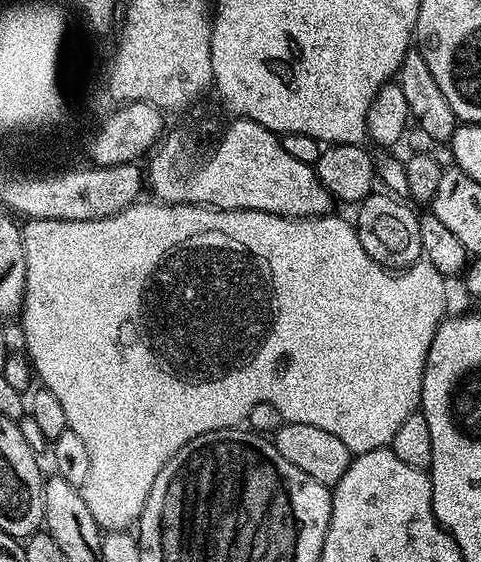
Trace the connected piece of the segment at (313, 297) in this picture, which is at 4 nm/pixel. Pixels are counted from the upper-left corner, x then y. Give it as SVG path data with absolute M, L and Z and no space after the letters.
M149 199L146 205L141 204L128 205L123 211L94 221L35 221L29 219L24 222L21 234L25 244L25 258L27 259L27 281L25 283L25 301L21 305L19 322L26 335L27 357L35 370L36 376L38 378L41 376L40 384L49 389L51 395L55 395L59 399L59 404L63 407L63 415L67 415L68 429L75 431L75 435L79 435L80 441L84 444L87 459L91 462L83 486L85 502L95 519L95 523L100 525L102 530L125 529L132 521L134 524L140 518L143 507L147 503L147 495L151 491L159 471L163 471L163 467L169 460L187 443L191 443L191 439L195 439L199 435L240 426L248 418L251 407L255 407L255 403L271 403L271 407L275 407L275 411L279 411L282 422L311 423L311 427L320 427L321 430L329 432L330 435L336 435L337 438L343 439L344 445L349 448L350 454L353 455L392 446L395 431L399 431L403 419L407 419L407 415L418 412L421 403L421 380L425 370L427 351L431 347L431 339L435 335L435 331L447 316L445 304L449 301L449 293L445 290L446 274L442 270L436 269L426 259L417 260L415 264L410 265L404 271L386 269L384 265L375 263L375 259L371 259L371 255L367 255L367 251L363 251L363 243L359 243L356 228L350 222L348 225L341 217L333 217L334 215L324 217L280 217L274 213L251 211L250 209L211 209L207 205L162 205L153 199Z

